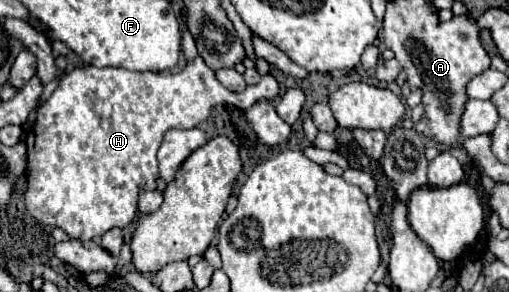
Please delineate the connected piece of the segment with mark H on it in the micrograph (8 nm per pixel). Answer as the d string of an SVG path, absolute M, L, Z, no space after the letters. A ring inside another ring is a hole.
M198 55L194 57L192 61L186 63L186 67L180 71L180 73L168 73L168 75L158 75L158 73L136 73L136 71L128 71L128 69L122 69L122 67L106 67L106 69L100 69L100 67L94 67L94 65L86 65L86 67L76 67L72 69L70 73L66 73L66 77L60 79L56 91L52 93L52 97L38 109L38 115L36 115L36 123L32 125L32 131L26 135L26 147L28 147L28 171L26 171L26 177L28 177L28 191L26 191L26 209L44 225L52 225L52 227L60 227L70 239L78 239L78 241L100 241L100 237L114 229L114 227L126 227L132 223L132 219L136 217L136 211L138 211L138 195L142 189L156 189L156 177L158 177L158 161L156 161L156 151L162 143L162 137L168 129L174 129L174 127L180 127L180 129L192 129L192 127L198 127L202 121L208 119L210 111L214 105L222 105L222 103L228 103L228 105L234 105L242 111L246 111L250 105L254 105L256 101L260 99L266 99L266 101L274 101L276 97L280 95L280 85L278 81L272 77L272 75L266 75L262 77L262 81L258 85L250 85L246 91L242 93L234 93L234 91L228 91L226 87L222 87L218 83L218 79L214 77L214 71L204 63L204 59Z

